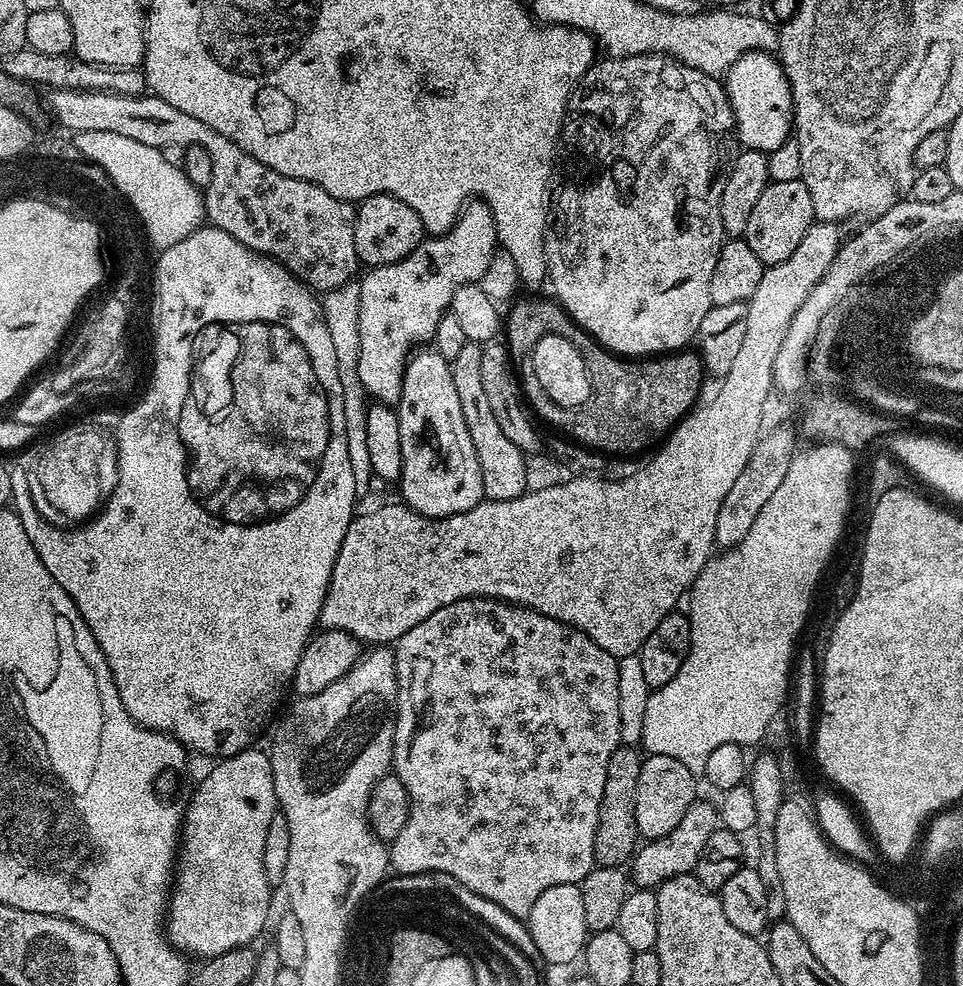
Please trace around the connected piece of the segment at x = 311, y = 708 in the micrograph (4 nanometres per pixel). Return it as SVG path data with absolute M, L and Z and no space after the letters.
M376 646L371 650L365 651L360 659L356 661L351 670L338 682L326 686L313 696L301 696L295 701L297 704L288 712L288 717L280 724L280 729L276 732L276 737L272 740L270 747L270 759L272 761L272 773L274 774L274 790L276 791L276 802L279 811L286 818L286 826L290 826L290 859L286 861L286 874L282 885L283 891L288 891L287 907L298 918L302 925L304 940L310 942L310 932L322 936L322 922L342 918L336 914L336 908L340 910L350 910L350 908L359 908L362 904L364 895L375 886L380 880L380 875L390 868L390 852L386 847L385 841L382 841L375 835L372 826L369 823L368 803L371 800L371 792L375 784L384 776L389 775L392 768L392 725L394 723L394 709L396 707L396 658L393 649L388 646Z

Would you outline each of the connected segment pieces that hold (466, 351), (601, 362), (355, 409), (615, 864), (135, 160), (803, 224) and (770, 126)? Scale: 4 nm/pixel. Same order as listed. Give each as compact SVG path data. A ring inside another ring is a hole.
M469 343L458 350L458 358L450 362L454 391L458 394L458 403L462 405L462 418L466 418L466 430L470 430L470 442L474 442L474 454L478 454L478 466L482 466L482 486L484 494L490 500L513 500L524 495L527 489L525 453L514 446L506 434L502 434L502 426L498 426L498 418L494 418L494 410L490 410L490 402L486 398L486 389L482 386L482 354L483 347Z
M555 299L519 300L507 309L509 312L506 312L506 319L502 324L502 336L513 357L525 351L528 344L536 340L537 335L573 340L573 344L583 349L584 357L590 362L596 360L596 368L608 368L608 384L628 384L628 388L599 386L600 400L604 400L604 408L616 408L616 416L624 416L624 420L636 420L640 428L648 428L648 432L656 432L659 437L671 432L693 409L706 379L704 361L695 351L692 353L688 352L689 350L673 350L667 354L637 359L640 372L636 372L636 384L632 384L632 368L624 368L624 358L618 364L612 364L612 360L608 360L611 352L607 356L600 356L600 352L596 352L597 341L593 340Z
M356 282L327 293L322 300L322 311L326 330L330 330L330 343L334 345L334 358L338 362L338 382L342 382L342 406L346 426L346 450L350 454L350 470L354 470L354 494L358 498L371 490L374 485L370 450L366 450L366 414L369 407L362 382L358 378L358 350L362 350L360 337L360 285Z
M632 746L615 748L606 766L606 786L602 790L602 806L598 810L598 830L594 834L594 861L602 868L620 868L631 861L637 851L636 795L638 794L638 774L642 756Z
M102 130L77 132L74 143L85 161L99 167L108 176L112 186L123 189L131 196L156 244L172 244L182 236L197 231L205 223L201 189L192 185L183 168L170 166L162 158L159 148L134 142L134 138L122 138L122 134L110 134Z
M803 180L794 182L771 181L762 190L762 198L754 206L750 214L750 222L746 222L746 230L742 239L758 254L763 264L777 264L786 262L790 254L798 247L798 242L806 238L806 230L814 222L814 202L810 202L810 190L806 190Z
M743 52L728 67L722 83L736 119L735 135L744 148L770 154L793 135L792 87L784 73L784 65L773 53Z

